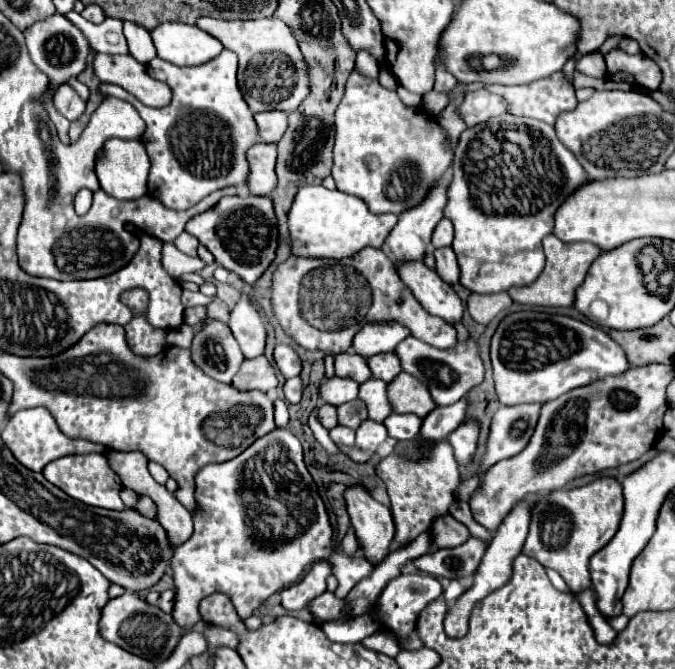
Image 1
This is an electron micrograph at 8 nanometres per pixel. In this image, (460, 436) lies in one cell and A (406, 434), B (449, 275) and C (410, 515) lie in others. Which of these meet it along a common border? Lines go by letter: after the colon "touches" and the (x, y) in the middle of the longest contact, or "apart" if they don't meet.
A: apart
B: apart
C: touches (453, 452)

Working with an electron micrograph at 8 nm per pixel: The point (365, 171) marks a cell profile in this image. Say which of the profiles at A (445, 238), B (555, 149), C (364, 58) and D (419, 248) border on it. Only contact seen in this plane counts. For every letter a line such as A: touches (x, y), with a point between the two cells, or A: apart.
A: apart
B: touches (452, 158)
C: touches (365, 74)
D: touches (424, 198)

